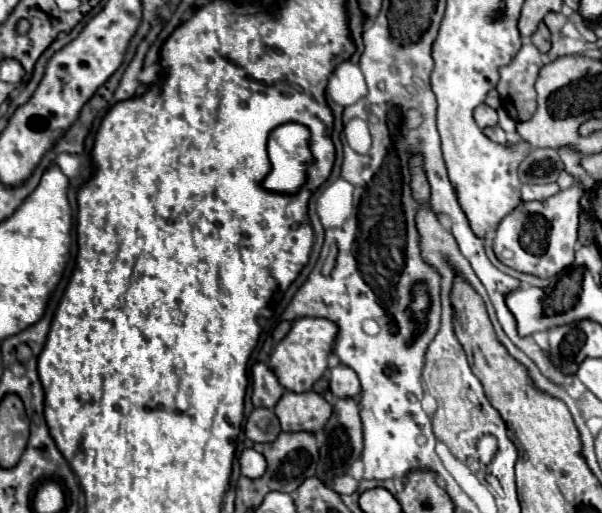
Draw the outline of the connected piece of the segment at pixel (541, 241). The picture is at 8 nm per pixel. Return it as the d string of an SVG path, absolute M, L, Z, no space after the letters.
M572 186L542 202L522 202L510 212L494 232L494 252L498 260L518 272L538 278L554 278L574 262L574 244L580 216L580 186Z

